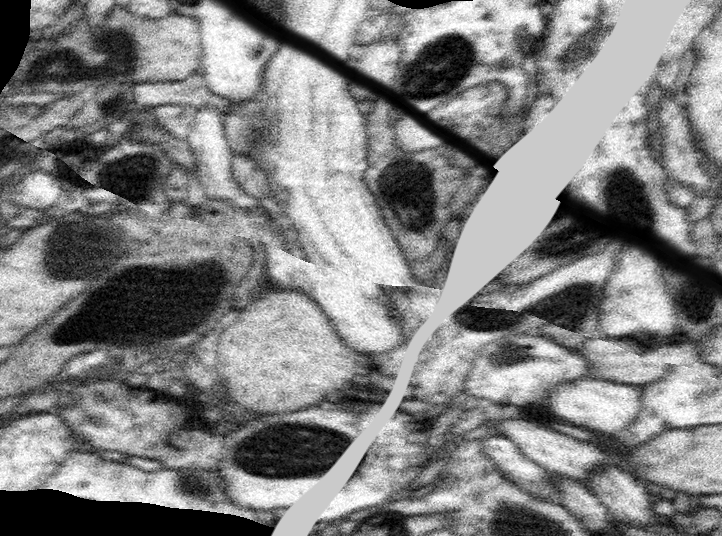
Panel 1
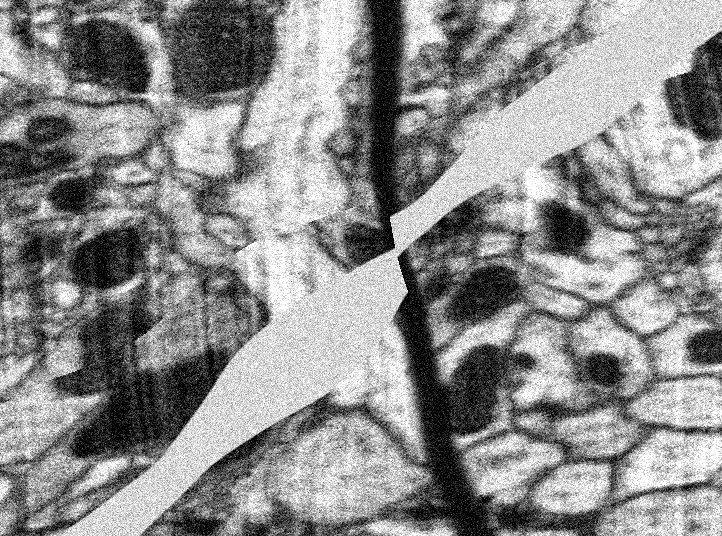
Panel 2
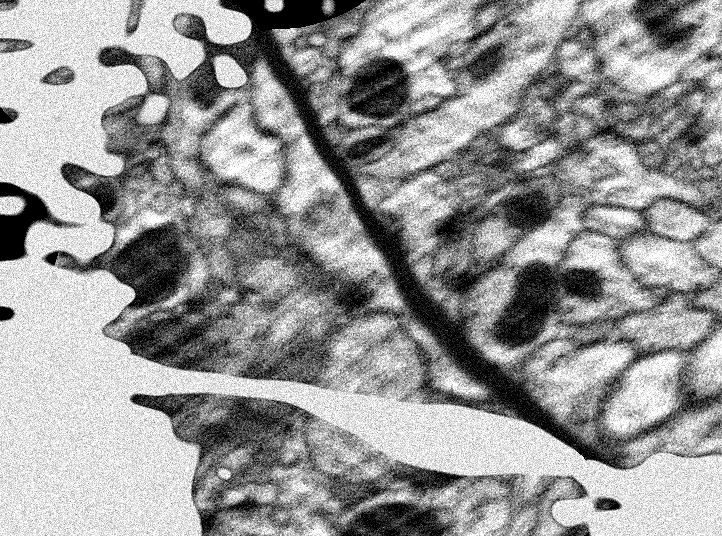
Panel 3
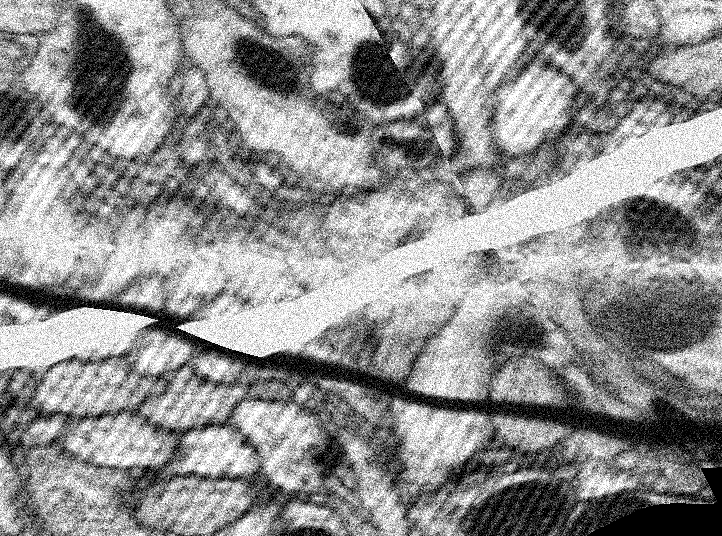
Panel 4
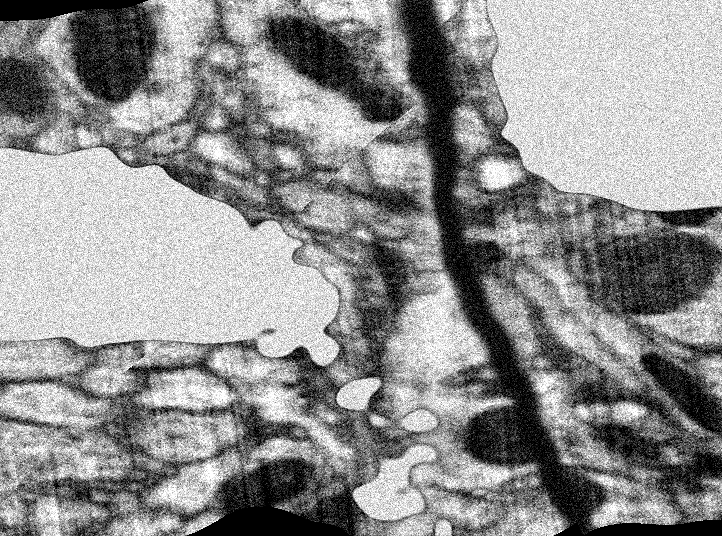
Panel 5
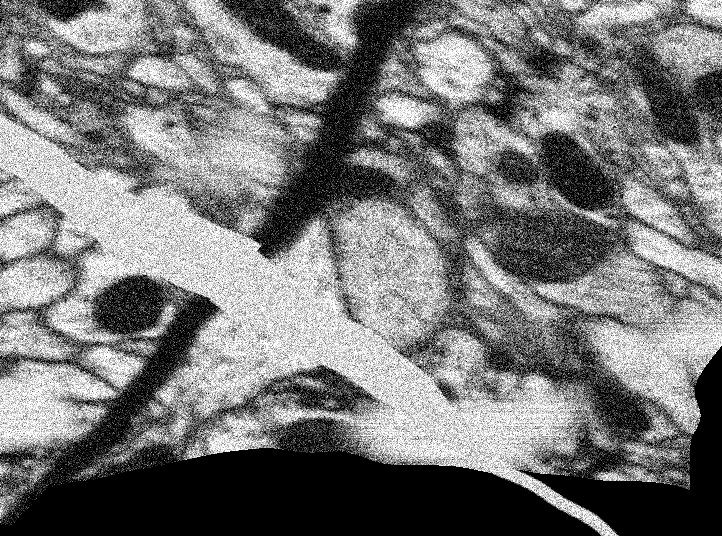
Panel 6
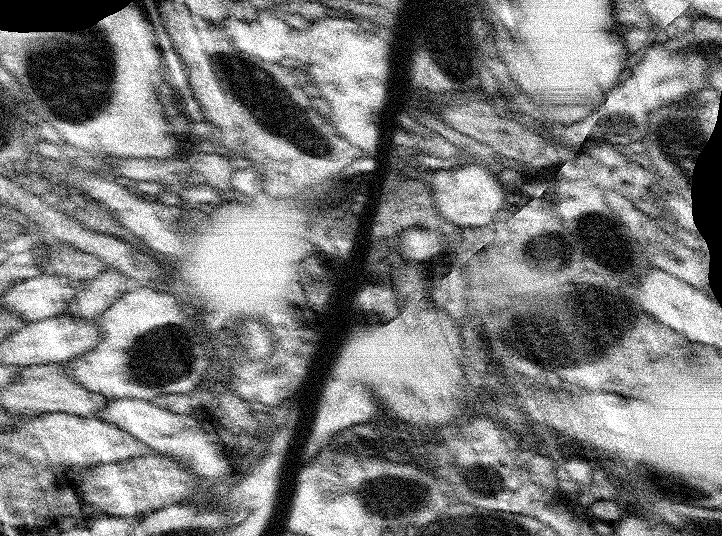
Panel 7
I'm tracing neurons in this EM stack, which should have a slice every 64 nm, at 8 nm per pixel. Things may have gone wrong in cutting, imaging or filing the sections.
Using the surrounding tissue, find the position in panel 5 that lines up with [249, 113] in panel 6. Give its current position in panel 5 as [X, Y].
[285, 183]

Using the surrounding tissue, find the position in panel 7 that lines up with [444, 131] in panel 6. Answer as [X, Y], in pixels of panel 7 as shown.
[456, 257]

